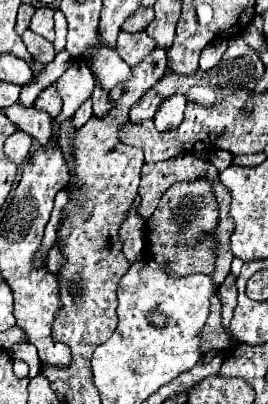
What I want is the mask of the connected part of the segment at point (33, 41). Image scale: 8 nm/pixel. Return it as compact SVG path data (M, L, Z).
M25 30L25 32L23 32L23 42L25 42L27 50L33 54L33 58L39 60L41 64L49 64L49 62L53 60L53 56L55 56L53 44L47 42L45 38L37 36L37 34L31 32L31 30Z

